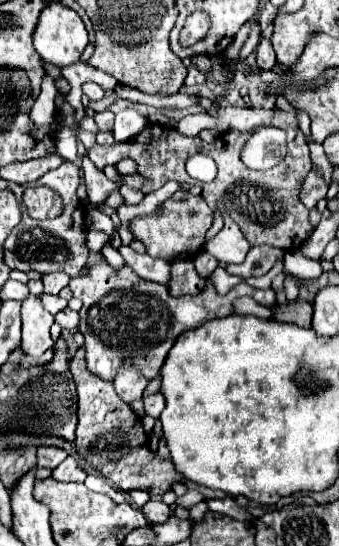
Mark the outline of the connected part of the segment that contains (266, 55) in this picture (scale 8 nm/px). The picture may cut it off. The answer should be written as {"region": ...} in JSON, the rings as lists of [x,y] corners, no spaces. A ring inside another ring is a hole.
{"region":[[[262,38],[256,48],[256,64],[258,68],[264,68],[264,70],[270,70],[276,64],[276,56],[268,38]]]}

